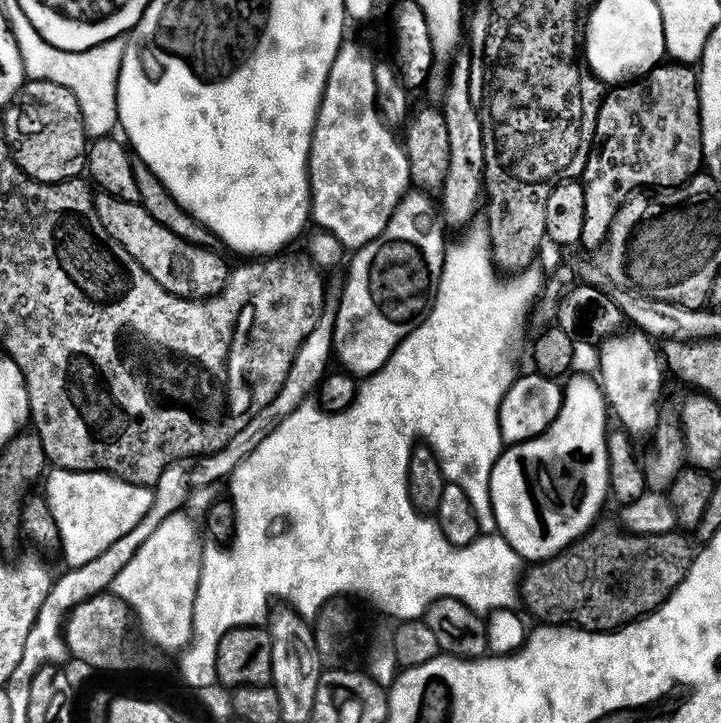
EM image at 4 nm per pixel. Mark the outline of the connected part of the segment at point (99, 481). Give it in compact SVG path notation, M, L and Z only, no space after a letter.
M64 472L64 517L59 517L60 538L67 567L86 566L126 537L155 504L152 488L139 488L107 472Z

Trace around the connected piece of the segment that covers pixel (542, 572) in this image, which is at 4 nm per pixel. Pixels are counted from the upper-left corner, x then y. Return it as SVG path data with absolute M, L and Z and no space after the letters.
M600 522L593 527L592 531L585 536L581 536L567 552L560 553L559 556L553 556L551 560L536 562L531 565L532 568L523 573L522 583L519 585L518 592L522 597L522 604L528 607L528 612L532 616L537 616L537 621L547 622L552 626L568 626L572 625L583 628L586 632L617 632L618 629L626 627L628 624L634 624L637 620L642 620L646 616L651 616L653 612L659 610L664 603L668 601L674 594L674 590L678 590L678 586L682 586L682 582L686 578L686 574L690 570L694 559L694 544L691 539L688 540L679 531L668 532L665 536L638 536L629 534L627 531L619 530L612 524L604 524Z

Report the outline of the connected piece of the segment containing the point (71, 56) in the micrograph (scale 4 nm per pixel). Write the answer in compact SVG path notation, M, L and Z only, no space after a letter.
M43 35L23 37L22 40L24 62L27 64L27 75L34 80L49 80L58 86L66 86L74 98L78 98L78 106L84 115L84 128L89 137L108 138L117 131L120 122L120 71L124 65L124 55L128 49L128 40L121 38L111 40L97 48L91 48L85 52L63 52L54 46L50 46L44 40Z

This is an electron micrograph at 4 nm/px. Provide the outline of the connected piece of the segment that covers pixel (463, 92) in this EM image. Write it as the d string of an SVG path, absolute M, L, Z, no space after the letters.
M463 54L455 57L456 65L452 68L452 81L448 84L448 97L442 103L442 111L446 118L446 130L450 130L450 174L442 189L442 216L447 227L460 228L468 224L476 216L480 208L480 199L486 196L484 167L486 166L486 150L484 149L484 133L486 131L482 112L476 109L472 101L472 60Z

